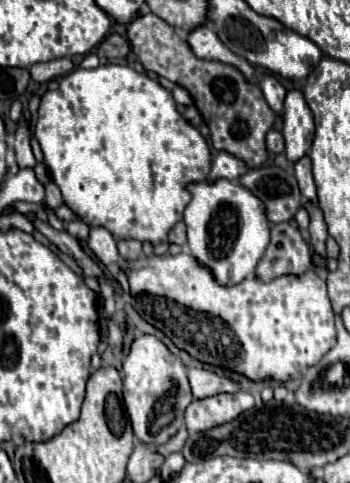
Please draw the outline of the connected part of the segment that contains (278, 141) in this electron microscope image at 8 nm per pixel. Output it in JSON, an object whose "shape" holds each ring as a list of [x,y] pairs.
{"shape":[[[269,131],[267,133],[267,149],[271,153],[283,153],[285,145],[283,145],[283,135],[279,131]]]}

